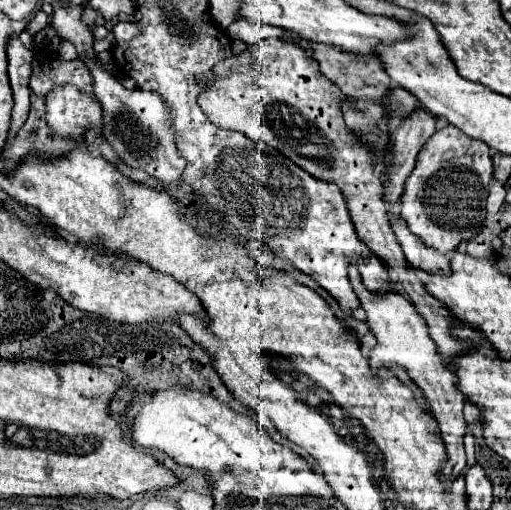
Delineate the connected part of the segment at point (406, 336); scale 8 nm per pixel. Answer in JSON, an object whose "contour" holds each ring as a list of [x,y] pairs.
{"contour":[[[349,265],[349,279],[351,279],[351,285],[353,285],[365,313],[367,313],[369,329],[373,331],[373,335],[377,339],[377,345],[369,357],[369,365],[381,367],[381,365],[389,365],[389,363],[399,363],[409,371],[409,377],[417,383],[417,387],[423,391],[425,399],[429,401],[433,417],[437,419],[438,429],[441,431],[442,441],[445,441],[445,447],[447,447],[449,461],[443,469],[443,477],[447,481],[457,477],[463,471],[463,467],[467,465],[465,447],[463,447],[463,437],[467,433],[467,423],[463,419],[465,395],[457,389],[457,373],[453,373],[453,369],[445,365],[445,361],[441,359],[441,355],[437,351],[437,345],[433,343],[433,339],[427,333],[425,319],[421,317],[421,313],[415,309],[415,305],[405,295],[397,293],[395,289],[389,289],[389,293],[385,293],[385,295],[369,293],[369,289],[365,289],[365,285],[361,281],[357,265]]]}

